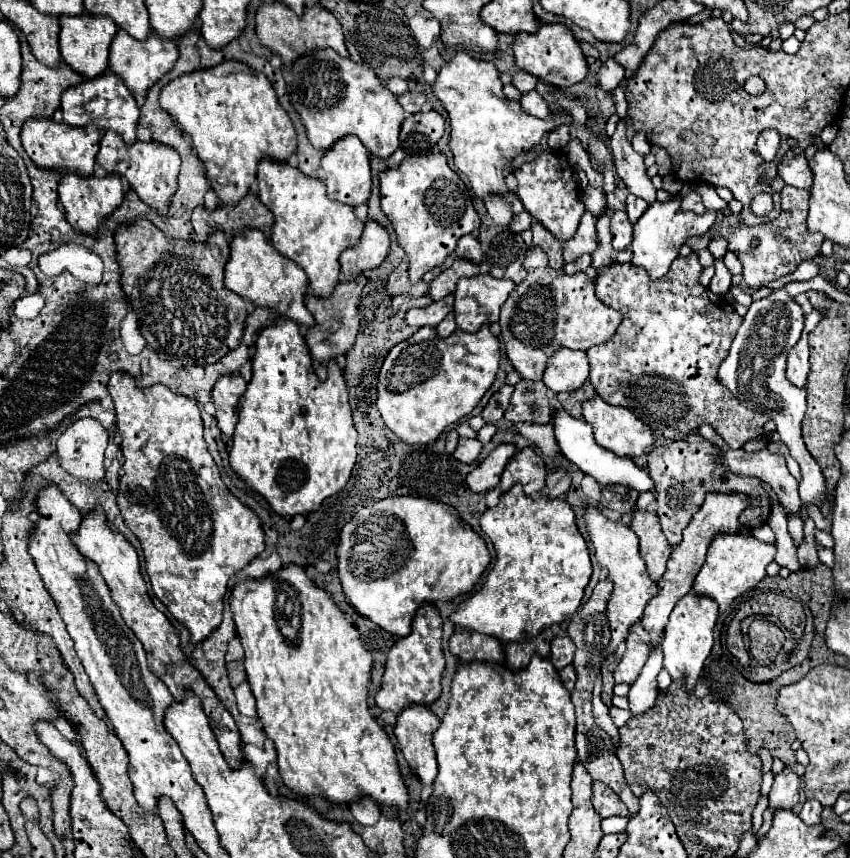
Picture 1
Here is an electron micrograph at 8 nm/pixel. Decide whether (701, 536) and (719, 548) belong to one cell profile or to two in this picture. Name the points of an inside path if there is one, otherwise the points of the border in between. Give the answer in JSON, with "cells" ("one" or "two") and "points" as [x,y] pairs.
{"cells":"two","points":[[693,590],[694,579],[705,563],[710,543],[719,534],[740,534]]}

